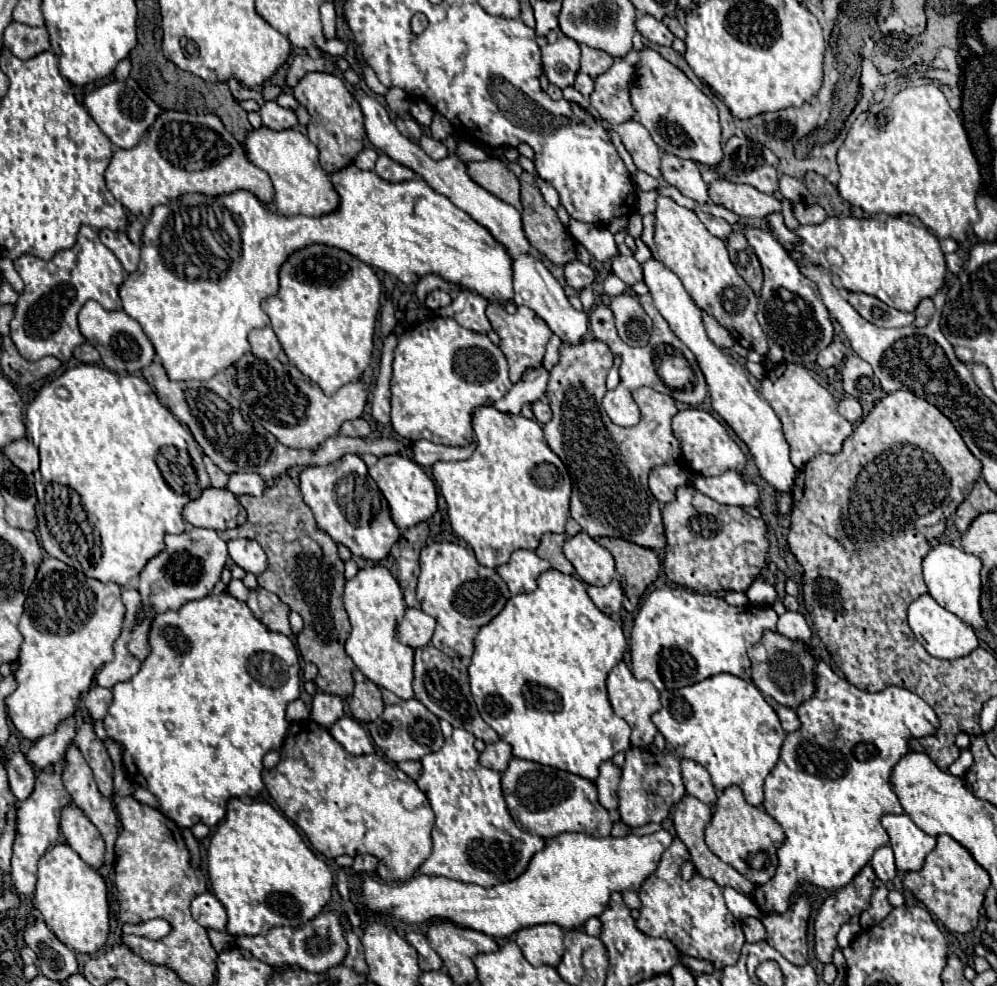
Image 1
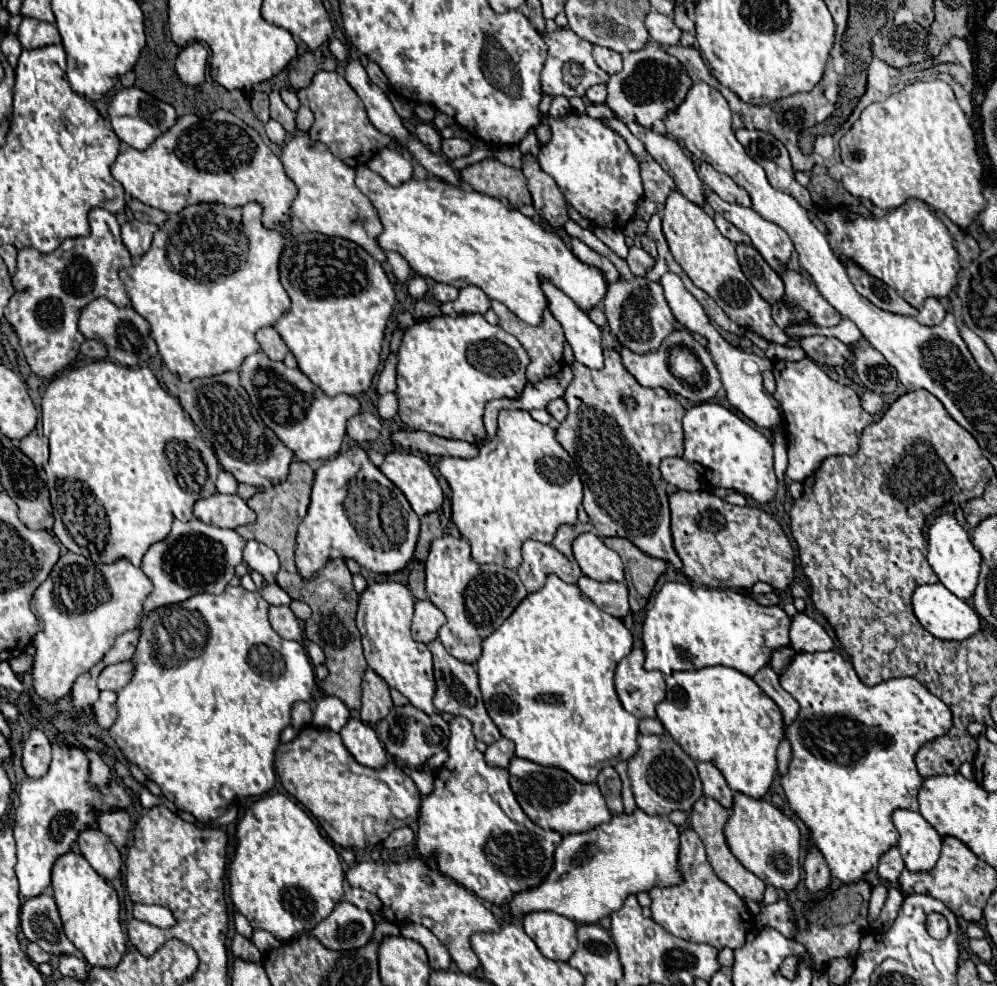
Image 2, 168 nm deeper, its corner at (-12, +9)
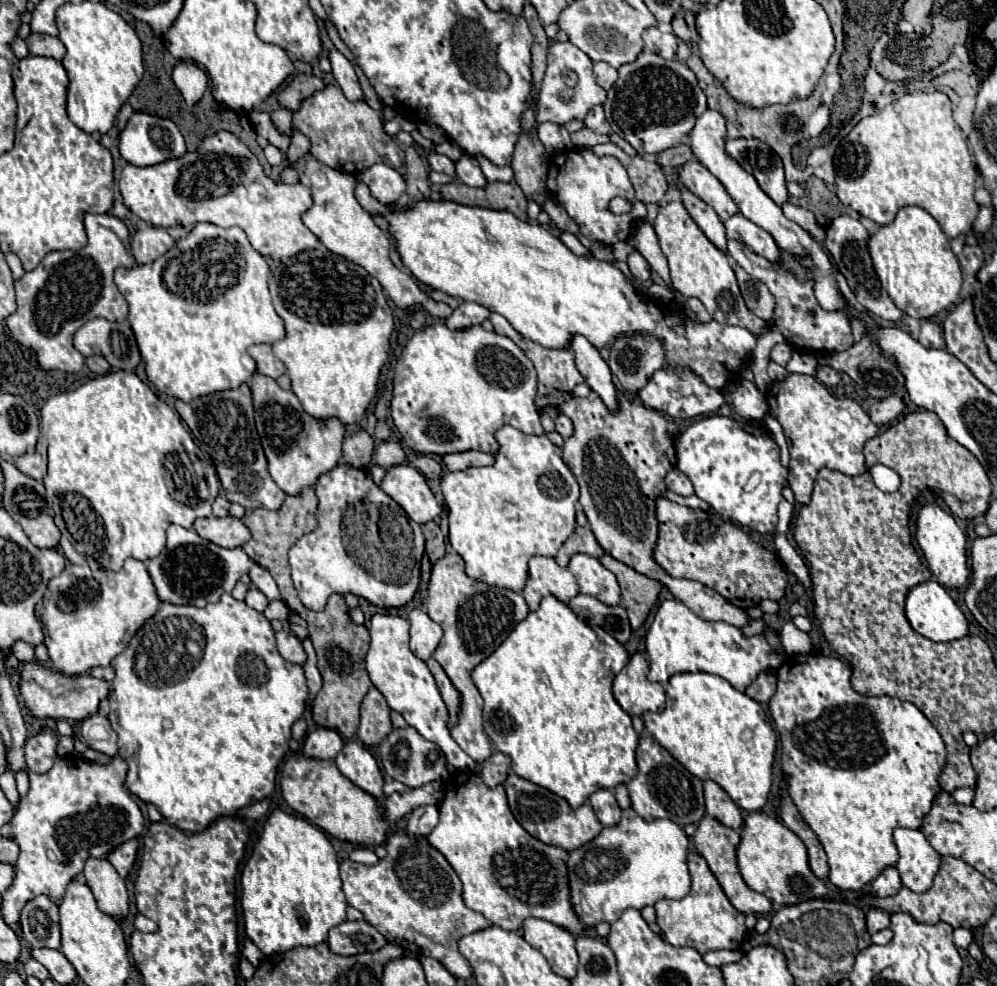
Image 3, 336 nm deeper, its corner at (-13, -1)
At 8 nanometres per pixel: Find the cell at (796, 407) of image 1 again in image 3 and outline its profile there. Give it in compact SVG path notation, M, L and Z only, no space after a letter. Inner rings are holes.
M789 374L781 382L773 382L767 390L769 410L783 426L789 446L789 488L799 504L807 504L811 498L815 476L821 468L837 470L845 476L859 476L865 468L863 446L869 438L875 438L879 428L871 422L869 414L849 398L835 398L813 376Z

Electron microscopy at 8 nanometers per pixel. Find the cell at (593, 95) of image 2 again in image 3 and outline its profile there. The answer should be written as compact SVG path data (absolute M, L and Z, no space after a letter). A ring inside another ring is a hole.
M595 106L593 110L589 110L587 118L585 118L585 126L597 134L609 134L609 124L603 116L603 108Z

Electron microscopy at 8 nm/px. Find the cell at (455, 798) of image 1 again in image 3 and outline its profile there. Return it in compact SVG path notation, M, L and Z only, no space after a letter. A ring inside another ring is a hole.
M457 774L445 788L445 798L439 804L439 824L429 834L429 842L447 858L457 876L463 882L465 906L483 914L491 924L505 930L519 930L525 918L541 918L557 924L571 934L581 934L587 926L575 914L569 894L567 860L569 854L563 848L547 846L541 840L527 834L513 818L503 786L487 788L475 774Z

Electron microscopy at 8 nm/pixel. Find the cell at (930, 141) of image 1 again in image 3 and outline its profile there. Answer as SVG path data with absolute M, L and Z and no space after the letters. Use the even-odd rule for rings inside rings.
M917 92L907 94L879 114L863 118L839 144L835 152L835 188L839 200L859 212L861 216L877 222L879 226L891 224L897 210L903 206L919 206L927 210L943 228L949 238L971 232L979 206L973 200L977 168L969 154L967 140L951 114L951 100L943 92Z

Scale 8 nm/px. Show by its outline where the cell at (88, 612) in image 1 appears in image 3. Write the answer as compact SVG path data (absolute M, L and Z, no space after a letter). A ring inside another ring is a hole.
M129 558L119 572L101 570L101 582L95 580L89 566L67 564L65 570L51 578L41 606L45 644L53 668L63 674L85 674L93 666L109 662L125 650L129 638L159 610L159 596L145 562Z

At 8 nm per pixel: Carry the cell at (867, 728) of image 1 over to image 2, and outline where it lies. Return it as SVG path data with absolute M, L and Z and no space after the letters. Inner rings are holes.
M828 650L828 652L814 652L814 654L808 654L808 652L798 652L798 656L792 660L792 664L784 670L784 674L780 676L780 684L786 692L790 692L798 704L800 704L800 712L798 712L798 718L786 728L786 736L790 740L790 746L792 746L792 760L790 760L790 766L788 766L788 772L780 778L780 784L786 792L786 800L790 804L790 810L806 824L808 832L810 832L810 844L816 846L820 850L820 854L826 858L826 864L832 872L834 878L842 880L842 882L858 882L864 878L864 874L868 870L872 870L880 856L890 850L892 846L896 846L900 834L896 832L896 826L892 822L892 812L898 810L898 808L906 808L906 810L918 810L918 790L922 786L922 776L918 774L916 770L916 764L914 764L914 756L918 752L918 748L932 740L932 738L938 738L938 736L944 736L950 726L952 726L952 712L950 708L938 698L934 696L924 684L920 684L916 678L892 678L888 682L882 682L882 684L876 684L876 686L866 686L854 672L854 666L836 650Z

